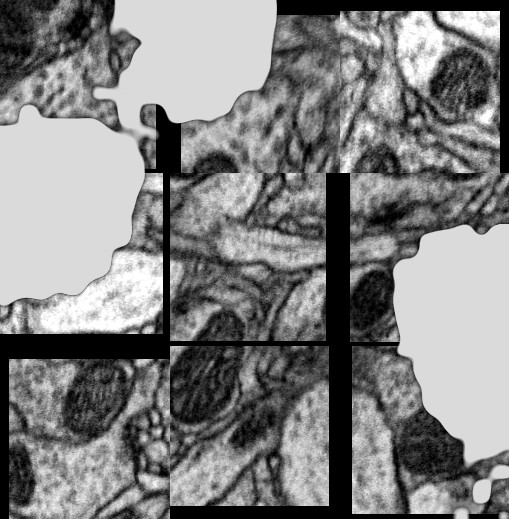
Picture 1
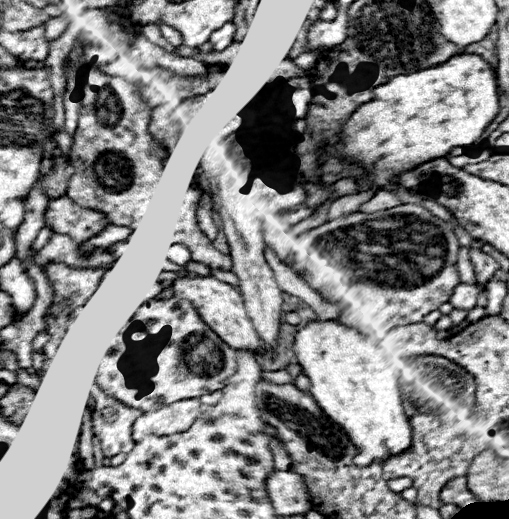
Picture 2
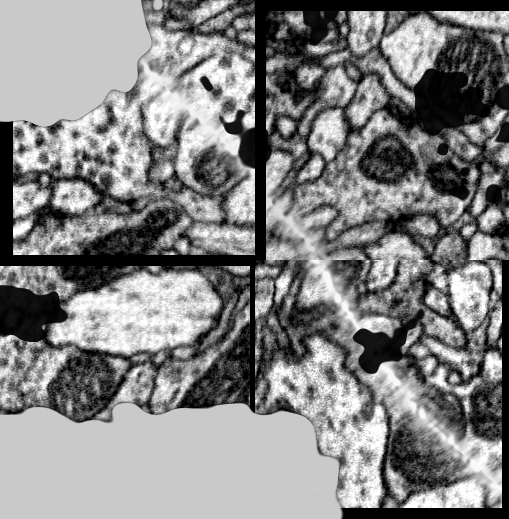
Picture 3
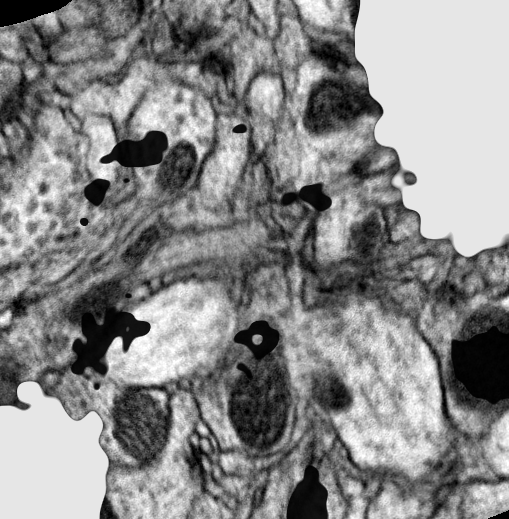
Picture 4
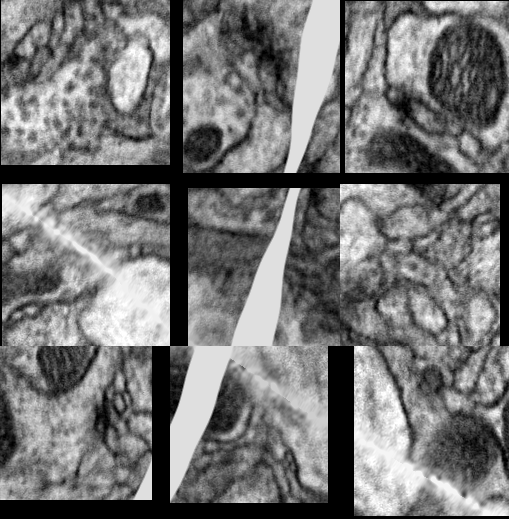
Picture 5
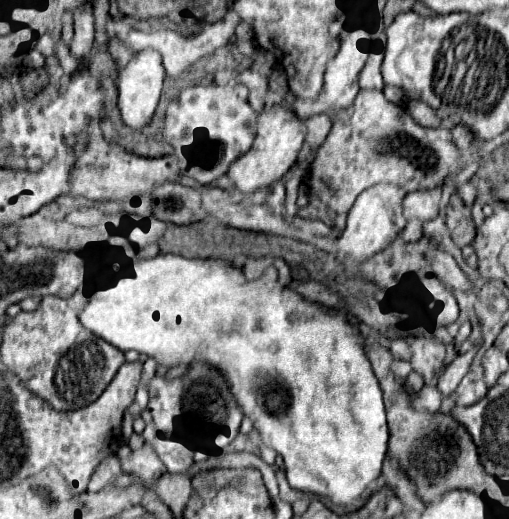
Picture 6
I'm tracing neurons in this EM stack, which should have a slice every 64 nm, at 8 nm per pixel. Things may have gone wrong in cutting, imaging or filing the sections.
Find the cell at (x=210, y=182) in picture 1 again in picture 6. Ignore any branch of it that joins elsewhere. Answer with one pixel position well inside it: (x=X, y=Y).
(x=279, y=136)

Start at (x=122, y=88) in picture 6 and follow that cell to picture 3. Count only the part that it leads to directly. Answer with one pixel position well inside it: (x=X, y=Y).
(x=162, y=116)

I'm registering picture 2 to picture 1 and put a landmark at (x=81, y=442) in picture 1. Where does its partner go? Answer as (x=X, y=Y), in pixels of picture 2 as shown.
(x=477, y=377)

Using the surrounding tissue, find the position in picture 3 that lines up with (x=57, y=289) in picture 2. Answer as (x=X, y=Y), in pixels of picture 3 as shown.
(x=309, y=87)

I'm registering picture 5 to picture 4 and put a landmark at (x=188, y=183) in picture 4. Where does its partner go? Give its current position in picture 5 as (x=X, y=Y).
(x=203, y=165)

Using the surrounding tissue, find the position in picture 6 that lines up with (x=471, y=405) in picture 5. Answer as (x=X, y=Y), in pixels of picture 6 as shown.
(x=451, y=404)

